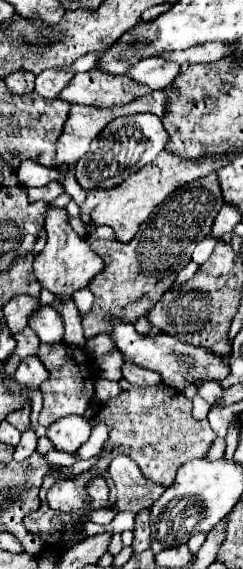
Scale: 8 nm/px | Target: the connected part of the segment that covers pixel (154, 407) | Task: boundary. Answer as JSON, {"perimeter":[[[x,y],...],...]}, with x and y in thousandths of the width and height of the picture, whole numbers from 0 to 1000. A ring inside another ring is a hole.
{"perimeter":[[[691,677],[634,680],[535,680],[486,698],[428,705],[403,719],[403,740],[428,736],[453,750],[453,768],[428,782],[420,800],[469,800],[477,789],[510,789],[584,831],[634,831],[634,845],[667,856],[700,856],[724,828],[790,807],[848,803],[889,761],[856,740],[798,740],[782,729],[782,705]]]}

